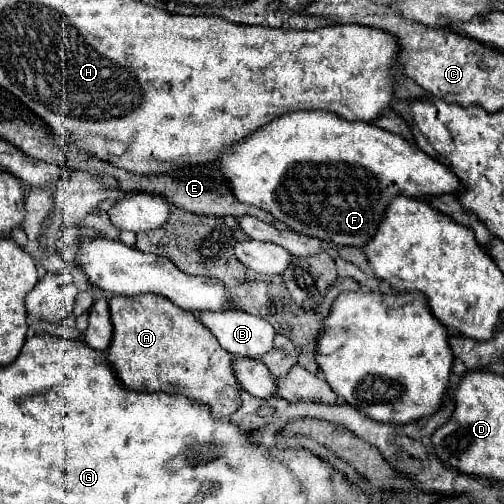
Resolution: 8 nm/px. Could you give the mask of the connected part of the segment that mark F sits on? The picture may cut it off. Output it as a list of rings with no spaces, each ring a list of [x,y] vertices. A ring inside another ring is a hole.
[[[296,110],[292,114],[282,114],[268,126],[254,130],[244,144],[224,150],[214,164],[220,166],[224,178],[232,182],[230,190],[236,198],[240,198],[240,202],[270,212],[276,220],[282,220],[298,234],[320,238],[338,246],[358,248],[374,236],[380,218],[394,196],[404,194],[412,198],[428,198],[458,194],[462,188],[452,170],[424,154],[416,144],[388,130],[380,130],[374,124],[350,122],[324,110]]]

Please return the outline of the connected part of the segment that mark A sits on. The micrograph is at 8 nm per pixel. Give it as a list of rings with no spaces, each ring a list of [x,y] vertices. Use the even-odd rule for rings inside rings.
[[[140,294],[140,298],[112,296],[110,314],[114,332],[106,354],[124,386],[126,382],[140,382],[148,392],[162,390],[182,394],[208,406],[214,418],[230,418],[240,408],[242,388],[234,378],[234,358],[192,312],[180,310],[180,306],[168,302],[168,298]]]

